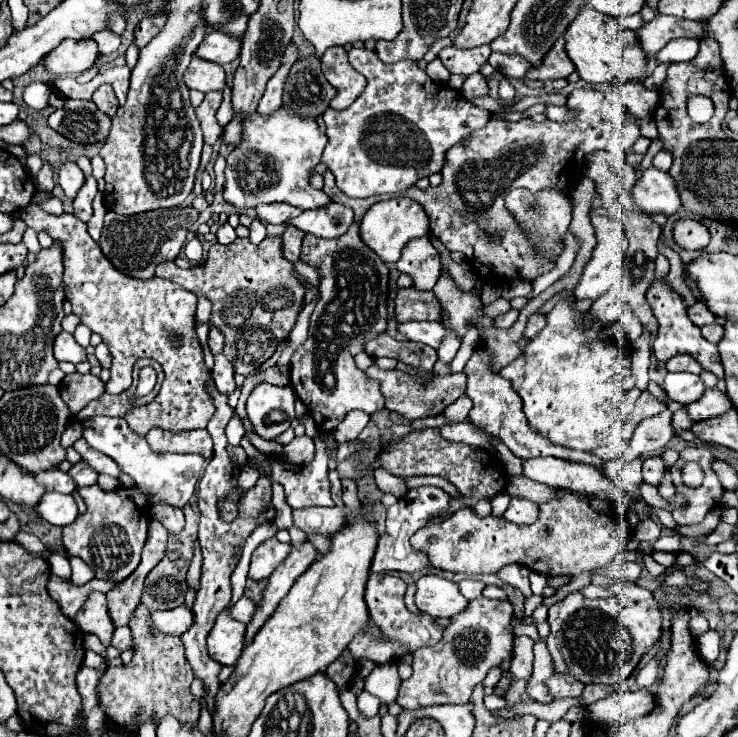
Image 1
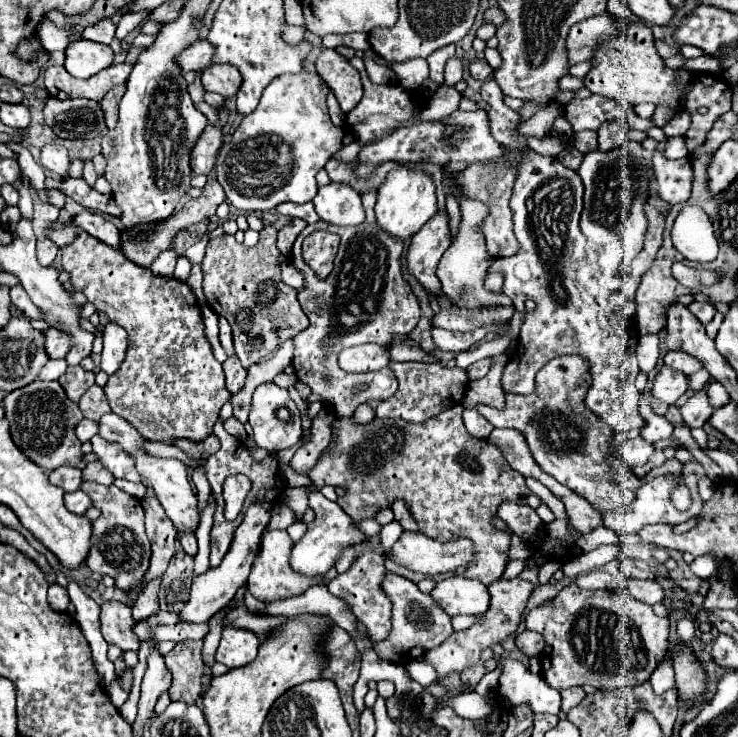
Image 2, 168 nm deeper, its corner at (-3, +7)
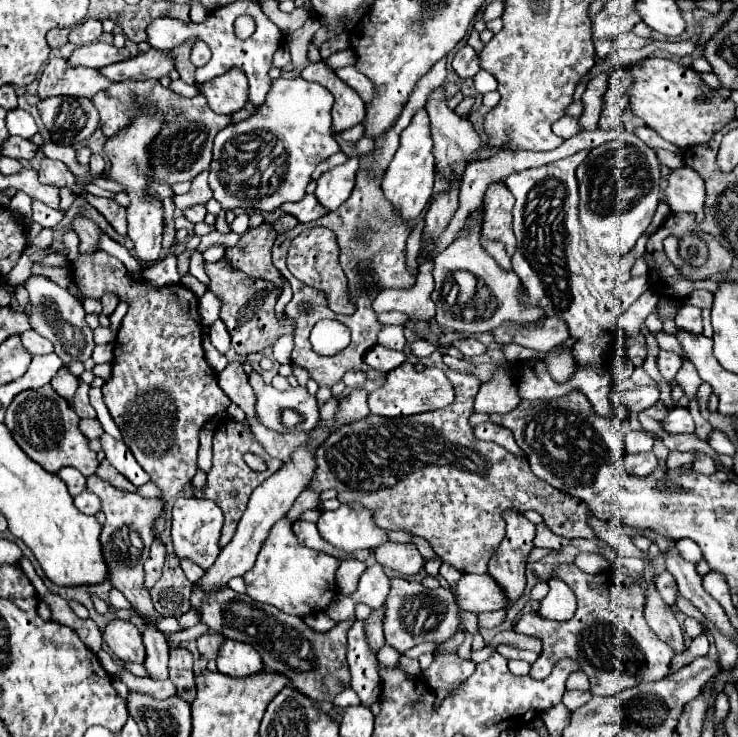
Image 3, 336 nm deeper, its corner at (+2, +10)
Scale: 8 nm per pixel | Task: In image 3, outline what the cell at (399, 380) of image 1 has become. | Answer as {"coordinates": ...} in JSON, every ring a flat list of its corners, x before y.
{"coordinates":[[403,362,401,366,387,372,387,380,381,388,377,388,375,392,369,394,369,410,371,410,371,414,389,416,389,418,411,416,411,414,421,414,421,412,445,408,453,402,453,398,455,398,453,384,449,382,449,378,445,376,443,370,425,368,423,372,415,372,411,362]]}

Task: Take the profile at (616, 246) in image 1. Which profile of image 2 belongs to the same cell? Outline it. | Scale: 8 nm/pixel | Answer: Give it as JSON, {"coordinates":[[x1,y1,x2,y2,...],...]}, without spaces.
{"coordinates":[[626,141,626,145,610,151,590,151,578,169,584,183,584,209,580,229,596,247,600,265,608,271,616,269,620,261,632,261,644,247,648,219,644,205,652,193,652,165,640,143]]}

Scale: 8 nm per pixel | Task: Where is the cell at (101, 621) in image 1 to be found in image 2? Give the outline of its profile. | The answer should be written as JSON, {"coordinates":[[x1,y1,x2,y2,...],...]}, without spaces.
{"coordinates":[[104,603,102,613,100,613,100,623,102,623,102,635,106,643,120,647,122,651,138,651,140,649,140,639,134,633,134,617,130,607,124,603]]}

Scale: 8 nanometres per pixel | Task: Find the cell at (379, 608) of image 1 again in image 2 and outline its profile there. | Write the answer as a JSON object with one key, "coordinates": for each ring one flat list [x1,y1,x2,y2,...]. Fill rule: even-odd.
{"coordinates":[[388,573,384,583,382,583,382,589,386,591,386,595,390,597,390,601,394,605,390,635,386,637,386,641,372,643,374,651,382,659,394,661,398,665,406,665,410,661,420,659,426,651,438,647,444,639,448,639,454,633,452,623,450,623,450,615,430,595,422,593,416,587,416,583,412,583,412,581,408,581,408,579,400,577,400,575],[418,617,422,617,422,619,418,619]]}

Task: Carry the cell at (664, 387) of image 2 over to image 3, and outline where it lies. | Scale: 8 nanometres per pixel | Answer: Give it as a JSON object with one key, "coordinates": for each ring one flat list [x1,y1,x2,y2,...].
{"coordinates":[[641,386,633,390,621,390,619,394,613,394,611,400,615,402,615,406,623,406,633,412,639,412,653,406,659,400,659,386]]}

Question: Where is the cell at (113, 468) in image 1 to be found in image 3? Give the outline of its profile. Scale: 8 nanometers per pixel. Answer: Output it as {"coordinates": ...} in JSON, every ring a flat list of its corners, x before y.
{"coordinates":[[103,434,99,438,101,442,101,448,105,452,105,458,109,460,109,464,119,470,119,474,123,474,129,482,133,482,135,486,141,486,145,482,149,482,149,476,145,474,145,470,137,464,137,460,133,458,131,450,123,444,123,442,117,442,113,440,109,434]]}

